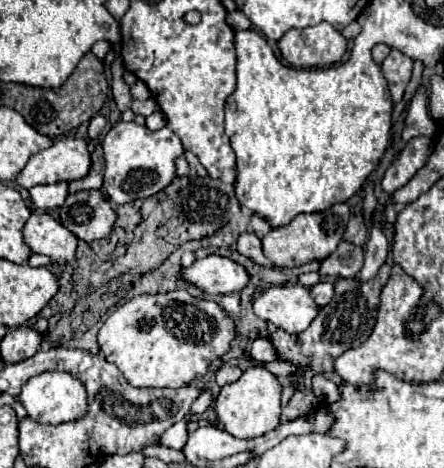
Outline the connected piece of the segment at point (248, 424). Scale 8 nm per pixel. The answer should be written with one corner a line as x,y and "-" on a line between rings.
248,367
238,381
222,387
212,407
216,411
218,423
224,427
226,433
238,439
252,439
280,425
278,421
280,419
280,393
282,393
282,385
278,383
276,375
272,375
266,367

